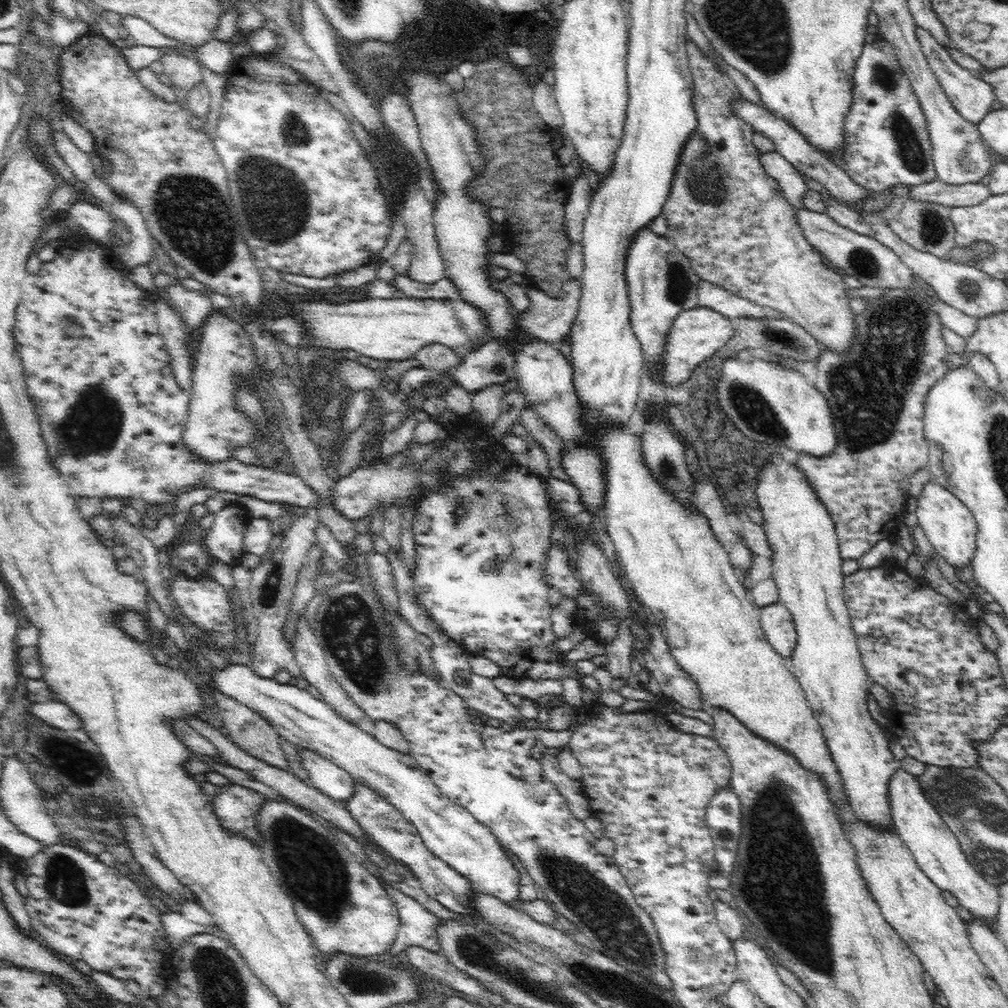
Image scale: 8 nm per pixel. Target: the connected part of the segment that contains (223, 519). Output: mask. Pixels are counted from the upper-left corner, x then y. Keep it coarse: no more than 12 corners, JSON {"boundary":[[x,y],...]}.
{"boundary":[[242,506],[214,513],[204,550],[224,563],[244,563]]}

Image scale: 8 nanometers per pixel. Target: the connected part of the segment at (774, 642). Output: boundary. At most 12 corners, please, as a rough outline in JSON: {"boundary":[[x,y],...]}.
{"boundary":[[782,603],[761,608],[764,636],[792,656],[796,627]]}

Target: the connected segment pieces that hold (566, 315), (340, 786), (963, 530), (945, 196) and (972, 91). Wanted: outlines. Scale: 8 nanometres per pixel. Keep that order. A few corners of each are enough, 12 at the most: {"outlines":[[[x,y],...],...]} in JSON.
{"outlines":[[[563,279],[558,297],[531,285],[531,307],[518,314],[531,338],[569,334],[580,281]],[[295,746],[309,783],[345,802],[352,776],[333,762]],[[926,484],[916,516],[953,569],[973,562],[976,519],[947,488]],[[938,179],[909,188],[910,199],[944,207],[985,202],[992,191],[980,184]],[[927,30],[915,33],[954,108],[974,125],[991,111],[990,84],[958,65]]]}

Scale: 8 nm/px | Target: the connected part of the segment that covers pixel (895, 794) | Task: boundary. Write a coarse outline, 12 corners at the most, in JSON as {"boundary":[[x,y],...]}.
{"boundary":[[918,777],[888,778],[894,830],[938,888],[992,928],[998,886],[968,860]]}

